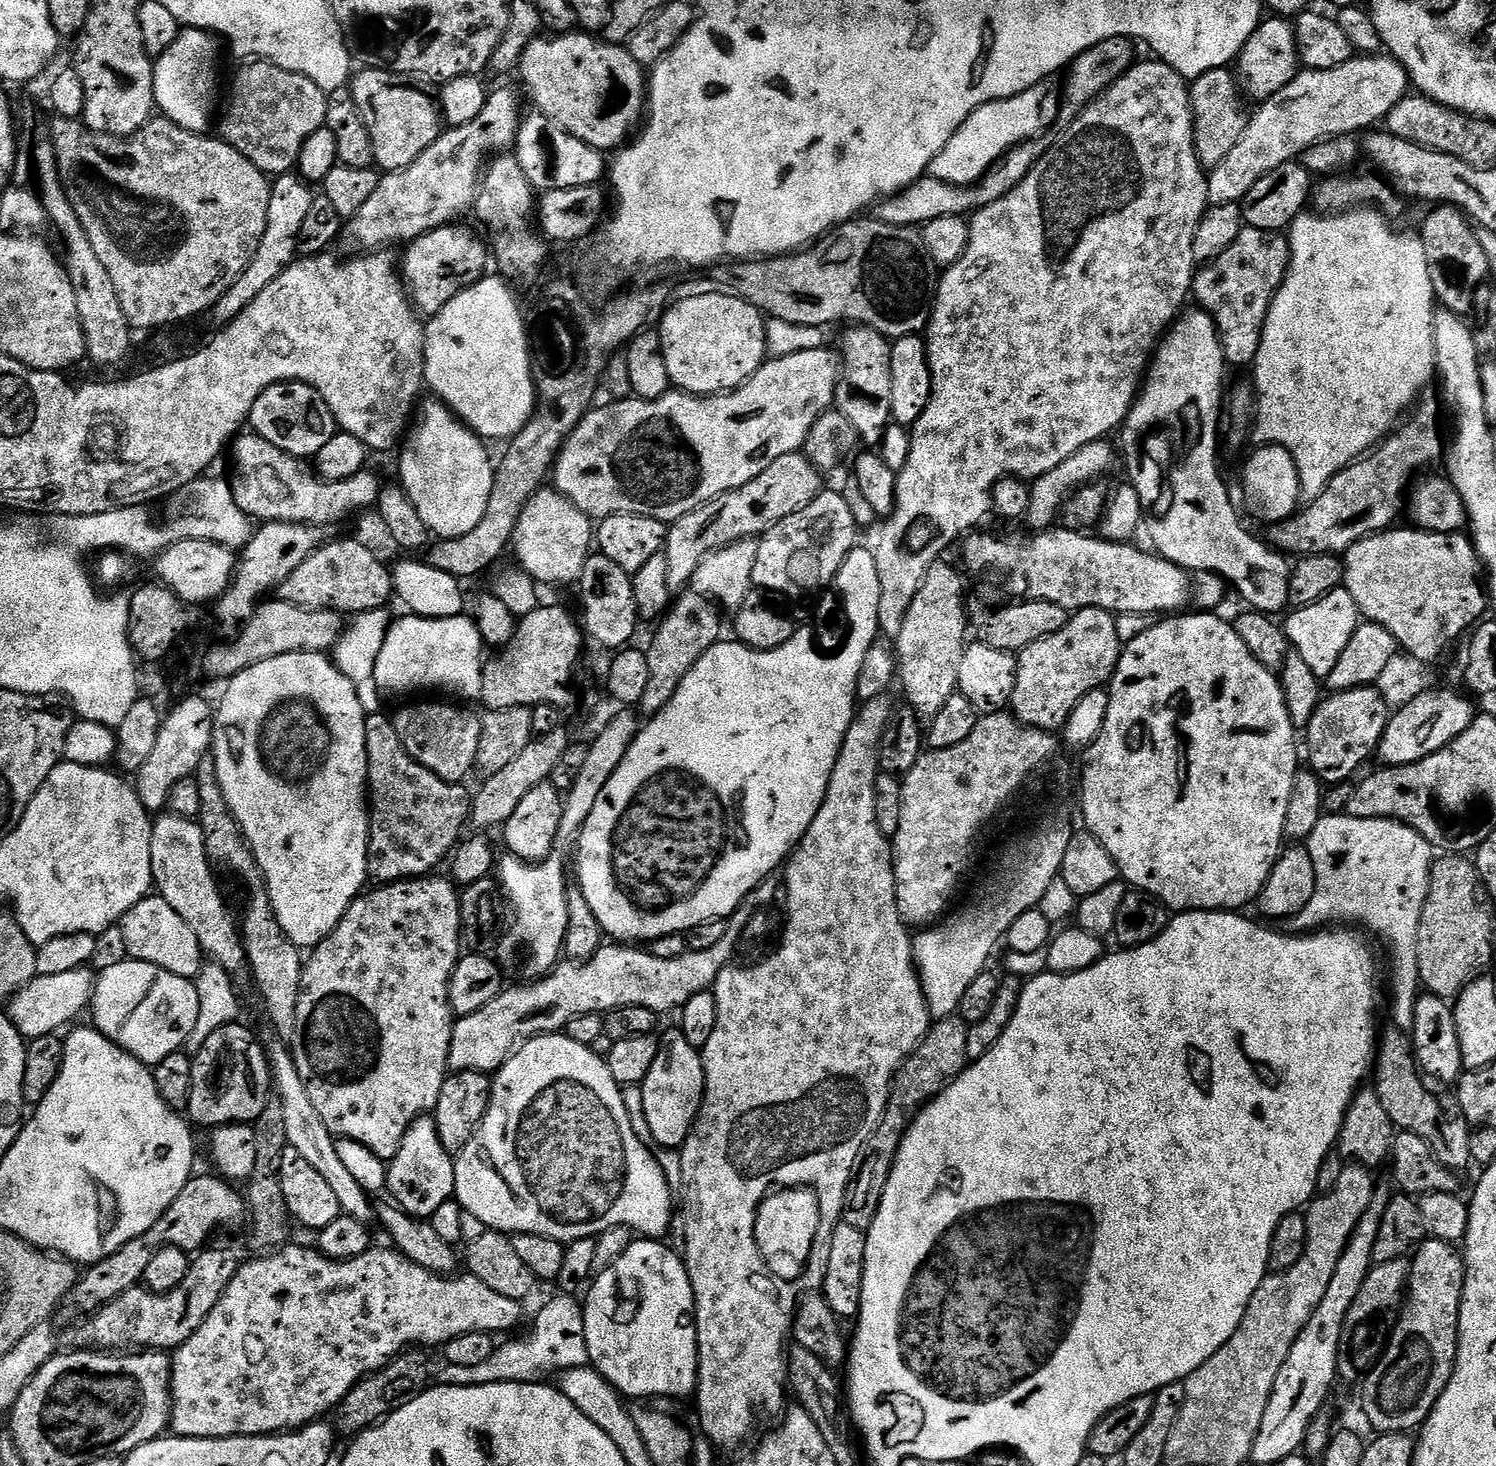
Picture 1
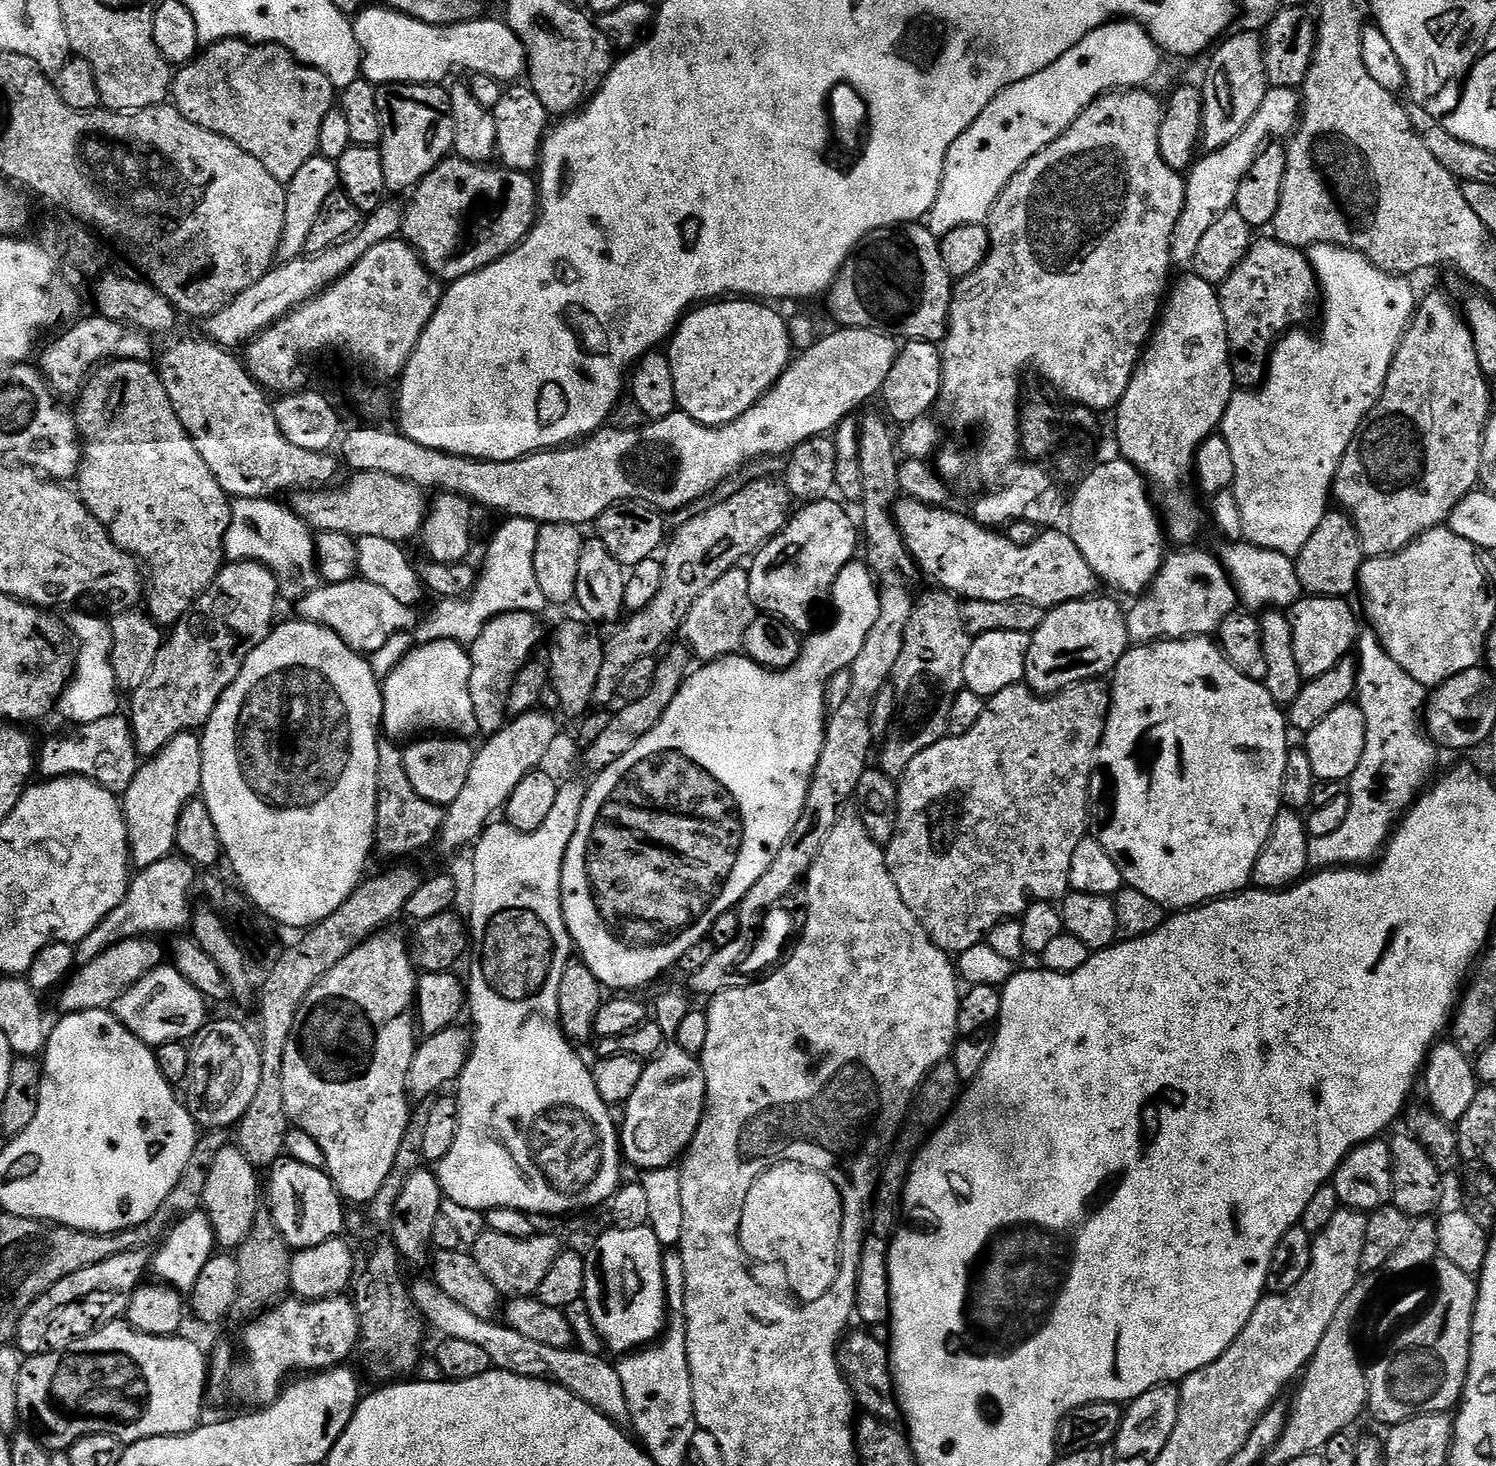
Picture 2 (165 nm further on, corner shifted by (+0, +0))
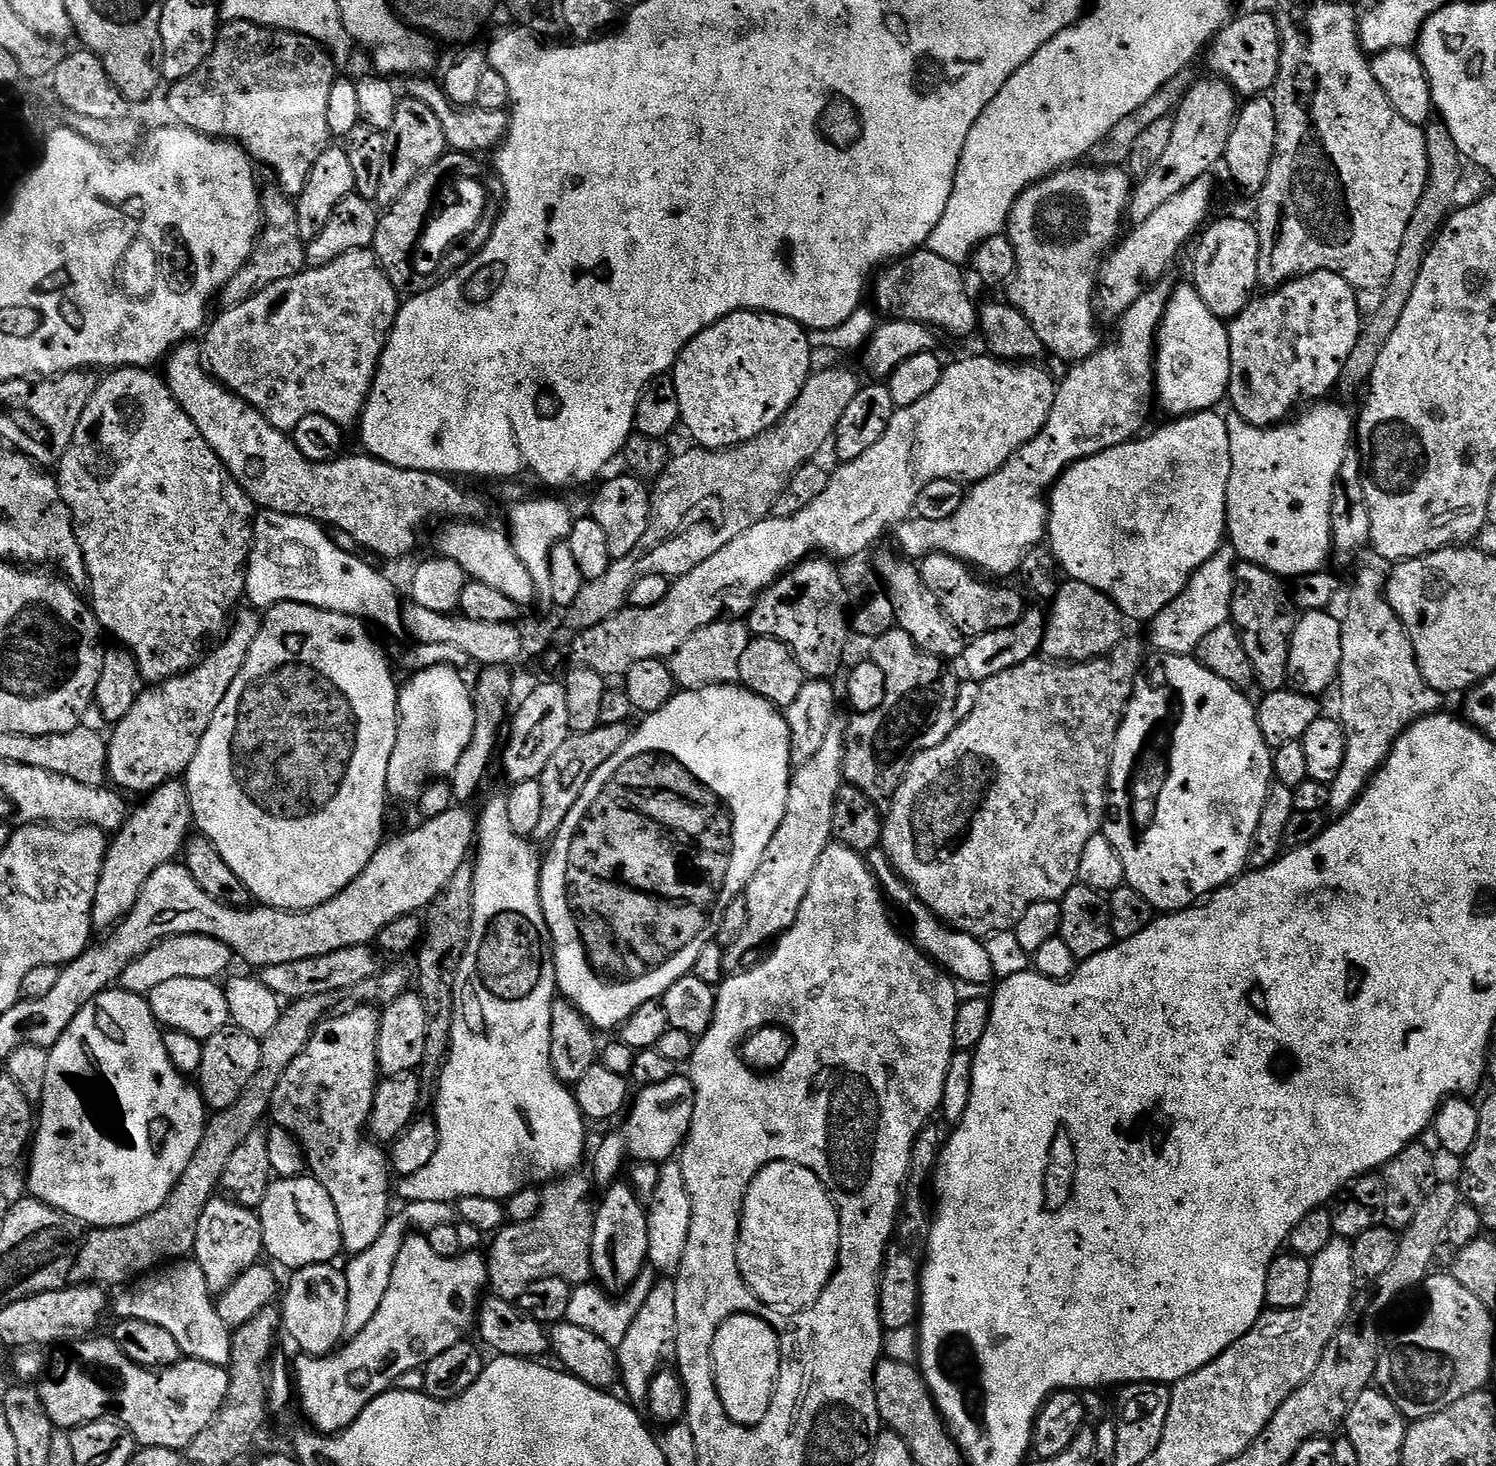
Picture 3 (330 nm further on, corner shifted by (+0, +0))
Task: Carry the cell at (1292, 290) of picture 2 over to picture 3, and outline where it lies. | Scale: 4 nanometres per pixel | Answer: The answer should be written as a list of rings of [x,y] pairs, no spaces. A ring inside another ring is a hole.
[[[1330,270],[1298,276],[1294,280],[1287,280],[1279,288],[1253,295],[1247,306],[1234,319],[1227,321],[1230,382],[1226,400],[1232,403],[1231,411],[1254,426],[1270,428],[1285,423],[1293,415],[1292,407],[1295,404],[1323,401],[1327,397],[1324,395],[1337,387],[1346,360],[1350,358],[1359,338],[1361,325],[1357,289],[1346,282],[1346,278]]]

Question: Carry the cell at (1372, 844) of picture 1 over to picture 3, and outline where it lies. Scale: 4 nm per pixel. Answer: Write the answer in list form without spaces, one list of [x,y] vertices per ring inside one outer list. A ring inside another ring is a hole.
[[[1364,568],[1356,576],[1354,586],[1348,596],[1346,614],[1342,616],[1342,662],[1338,677],[1340,688],[1340,713],[1338,719],[1344,725],[1346,734],[1346,754],[1342,758],[1342,766],[1338,770],[1338,778],[1330,786],[1330,802],[1328,808],[1343,814],[1352,809],[1356,799],[1364,793],[1368,781],[1376,775],[1376,771],[1384,766],[1384,759],[1396,747],[1396,739],[1424,716],[1435,715],[1443,697],[1422,677],[1417,665],[1413,644],[1394,614],[1386,594],[1386,578],[1383,571]]]

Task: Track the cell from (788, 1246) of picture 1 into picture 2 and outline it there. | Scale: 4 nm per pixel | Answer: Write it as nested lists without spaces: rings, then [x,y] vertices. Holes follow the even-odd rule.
[[[776,1164],[767,1168],[746,1194],[740,1250],[749,1261],[780,1264],[793,1294],[810,1305],[838,1278],[843,1221],[844,1203],[826,1174],[801,1164]]]

